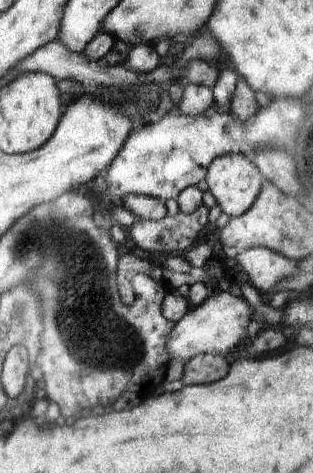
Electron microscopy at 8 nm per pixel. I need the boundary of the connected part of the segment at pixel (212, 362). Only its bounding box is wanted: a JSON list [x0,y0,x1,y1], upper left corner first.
[182,353,229,386]

